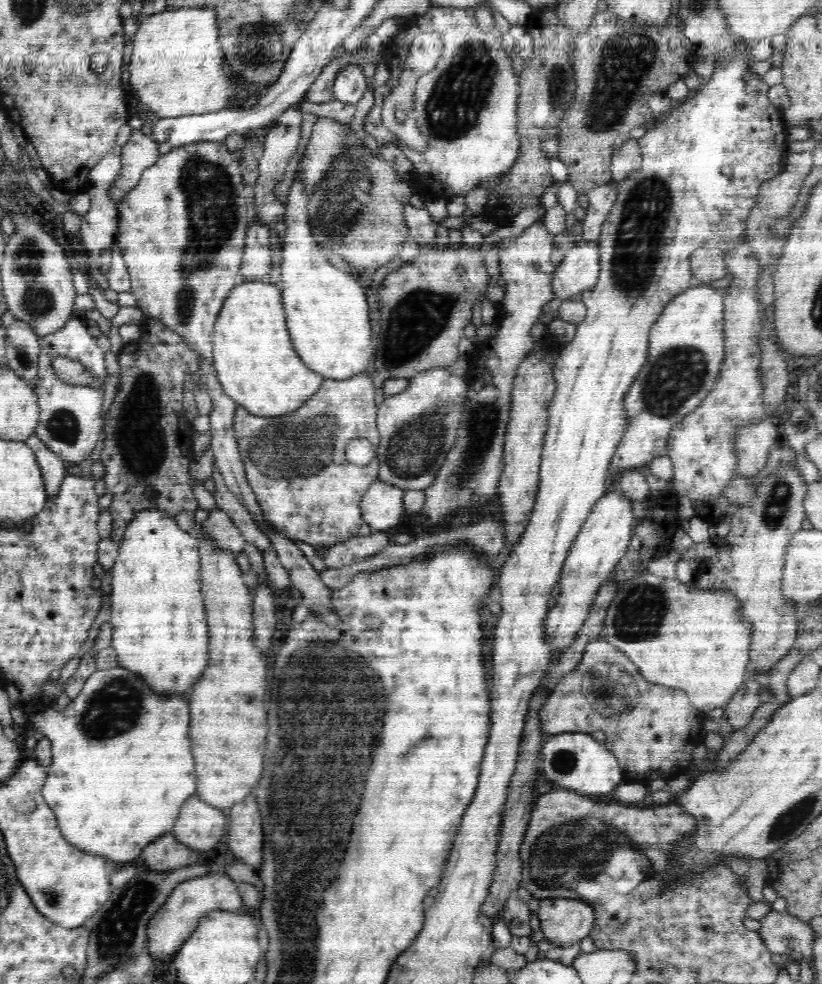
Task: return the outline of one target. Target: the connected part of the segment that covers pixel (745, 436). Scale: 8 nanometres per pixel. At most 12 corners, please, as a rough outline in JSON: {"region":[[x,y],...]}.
{"region":[[767,415],[735,430],[738,474],[750,478],[782,442]]}

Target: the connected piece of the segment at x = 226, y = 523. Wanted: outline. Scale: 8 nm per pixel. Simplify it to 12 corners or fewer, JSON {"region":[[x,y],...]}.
{"region":[[222,509],[203,516],[201,530],[236,555],[247,540]]}

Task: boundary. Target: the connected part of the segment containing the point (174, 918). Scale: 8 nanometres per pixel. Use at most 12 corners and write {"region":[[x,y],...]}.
{"region":[[228,875],[178,884],[150,919],[147,951],[161,965],[215,910],[243,911]]}

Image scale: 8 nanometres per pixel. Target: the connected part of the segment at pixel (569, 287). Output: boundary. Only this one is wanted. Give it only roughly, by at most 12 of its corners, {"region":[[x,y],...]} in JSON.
{"region":[[597,242],[563,251],[554,298],[590,290],[600,272]]}

